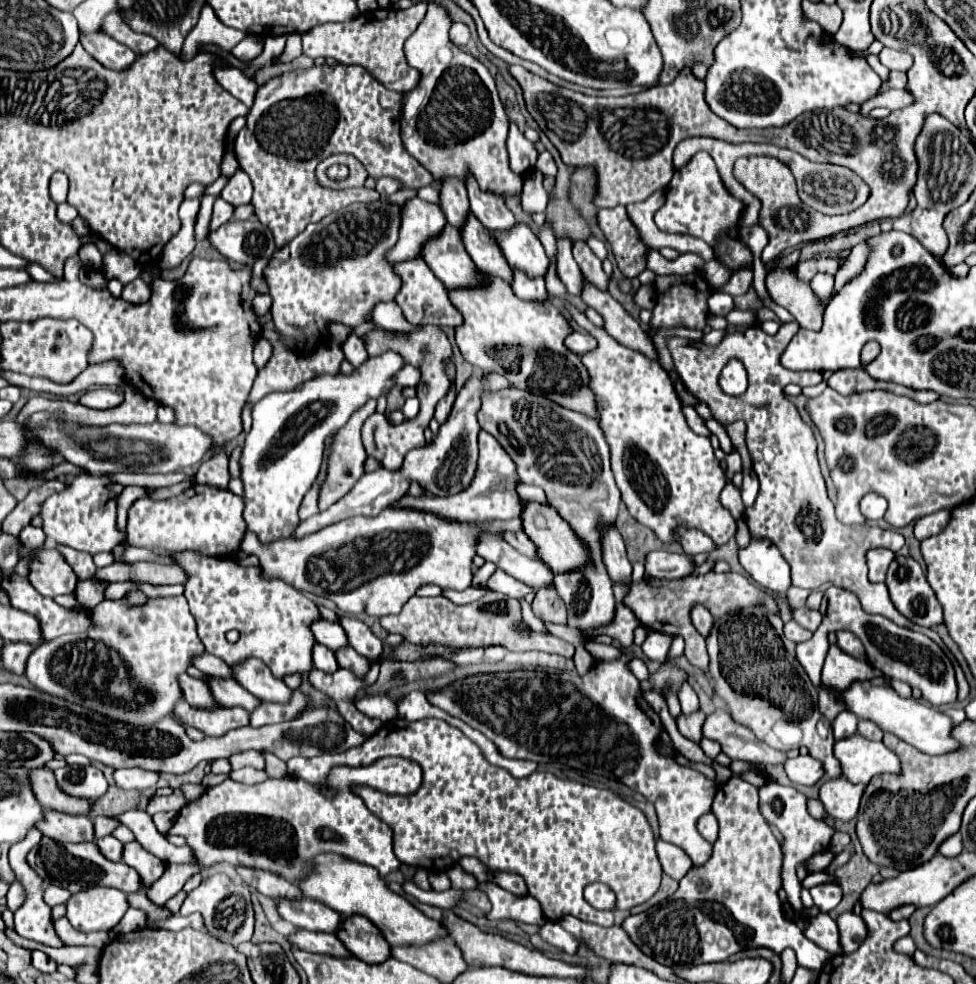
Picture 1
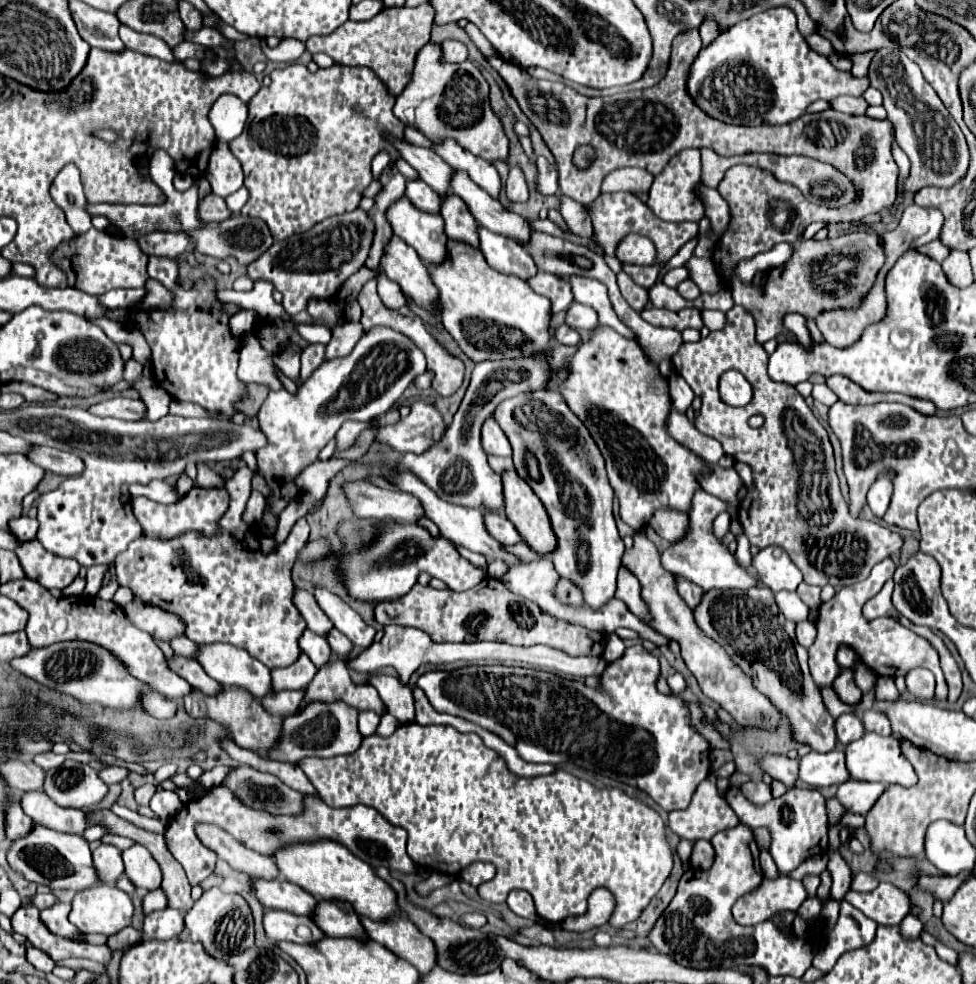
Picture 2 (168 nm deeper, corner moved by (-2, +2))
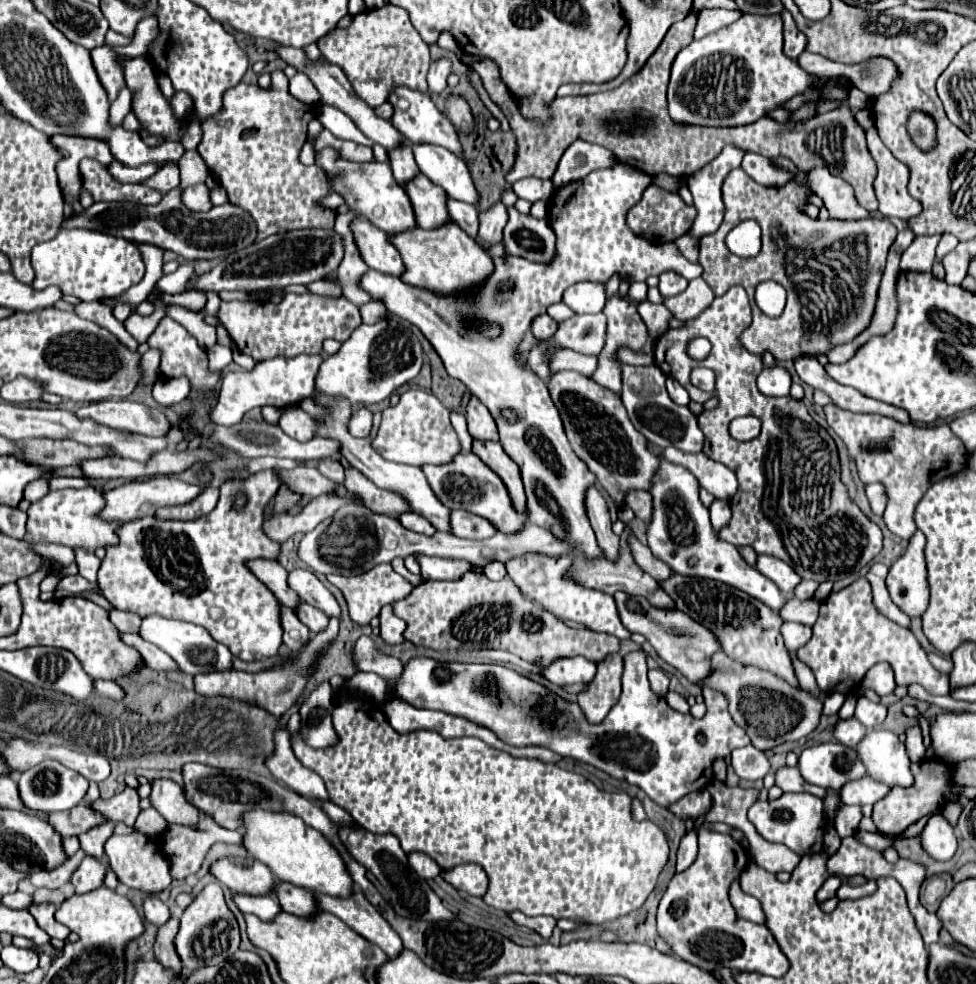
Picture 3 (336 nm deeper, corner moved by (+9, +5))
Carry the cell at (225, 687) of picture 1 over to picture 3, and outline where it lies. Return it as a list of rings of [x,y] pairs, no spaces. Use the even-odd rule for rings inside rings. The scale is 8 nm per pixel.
[[[122,632],[120,638],[122,638],[124,644],[128,644],[128,646],[132,646],[132,648],[136,648],[136,650],[140,652],[140,656],[146,660],[148,668],[152,668],[152,670],[162,670],[162,672],[178,670],[176,662],[174,662],[166,652],[162,652],[158,646],[152,646],[150,642],[142,640],[138,634],[124,634],[124,632]]]

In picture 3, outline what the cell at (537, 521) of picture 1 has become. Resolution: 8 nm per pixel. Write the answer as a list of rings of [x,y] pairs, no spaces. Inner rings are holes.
[[[474,438],[472,452],[484,464],[488,464],[504,480],[504,484],[508,486],[508,492],[510,492],[510,498],[512,498],[516,510],[524,512],[524,508],[526,508],[526,496],[524,496],[524,486],[522,486],[520,470],[516,466],[516,462],[512,462],[512,458],[504,452],[504,448],[500,446],[500,442],[480,442],[478,438]]]

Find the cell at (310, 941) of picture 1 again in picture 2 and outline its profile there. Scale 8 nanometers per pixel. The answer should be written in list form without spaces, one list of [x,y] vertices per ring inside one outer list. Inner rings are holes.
[[[265,911],[263,917],[265,933],[271,941],[293,941],[293,943],[317,943],[325,935],[309,917],[299,917],[287,911]]]

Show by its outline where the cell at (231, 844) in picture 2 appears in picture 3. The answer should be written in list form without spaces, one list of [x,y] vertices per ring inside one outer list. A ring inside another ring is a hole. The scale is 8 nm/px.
[[[168,778],[152,782],[150,804],[156,808],[168,824],[196,824],[198,810],[190,806],[182,794],[182,788]]]

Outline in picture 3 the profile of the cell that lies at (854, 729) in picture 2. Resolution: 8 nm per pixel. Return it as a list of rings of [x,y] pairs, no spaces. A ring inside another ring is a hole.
[[[848,718],[848,720],[840,720],[836,724],[834,736],[838,742],[842,742],[844,746],[858,746],[858,742],[864,738],[864,734],[868,734],[868,730],[856,720],[856,718]]]

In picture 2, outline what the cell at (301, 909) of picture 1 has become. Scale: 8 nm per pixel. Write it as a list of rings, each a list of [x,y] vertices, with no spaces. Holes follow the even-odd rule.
[[[257,879],[253,883],[255,897],[269,909],[283,909],[287,913],[297,913],[305,917],[313,917],[317,899],[307,891],[299,889],[299,885],[291,885],[285,879],[263,881]]]

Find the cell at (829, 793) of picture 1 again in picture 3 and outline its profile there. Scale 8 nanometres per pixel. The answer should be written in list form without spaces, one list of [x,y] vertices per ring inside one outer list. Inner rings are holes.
[[[864,776],[860,780],[848,782],[842,790],[840,790],[840,798],[846,804],[876,804],[880,798],[884,798],[884,794],[890,792],[890,786],[884,786],[882,782],[874,782],[874,778]]]

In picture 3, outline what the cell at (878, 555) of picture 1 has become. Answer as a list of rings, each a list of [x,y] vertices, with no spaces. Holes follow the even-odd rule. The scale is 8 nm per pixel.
[[[858,578],[840,592],[832,592],[822,602],[820,616],[812,630],[812,640],[798,650],[798,658],[812,670],[818,690],[824,696],[836,690],[842,694],[844,690],[856,690],[866,672],[878,662],[888,662],[892,666],[898,686],[910,686],[916,682],[930,694],[948,694],[948,676],[930,664],[928,654],[914,634],[874,608],[872,588],[866,578]]]

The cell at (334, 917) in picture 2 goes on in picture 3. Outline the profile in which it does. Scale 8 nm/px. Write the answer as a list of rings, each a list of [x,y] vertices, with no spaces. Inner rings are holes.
[[[278,882],[274,894],[284,912],[290,912],[296,916],[312,916],[314,912],[318,912],[318,904],[316,904],[312,892],[308,892],[304,888],[296,888],[288,882]]]

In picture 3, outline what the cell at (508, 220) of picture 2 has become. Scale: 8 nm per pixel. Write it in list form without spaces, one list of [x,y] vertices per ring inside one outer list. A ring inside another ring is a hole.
[[[426,142],[412,144],[412,150],[420,172],[426,174],[436,186],[444,188],[444,192],[450,198],[456,198],[468,204],[478,202],[478,192],[472,184],[472,178],[464,160],[456,158],[456,154],[444,150],[442,146],[426,144]]]

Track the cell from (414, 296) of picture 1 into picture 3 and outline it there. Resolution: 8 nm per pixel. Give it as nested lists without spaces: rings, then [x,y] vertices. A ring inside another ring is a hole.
[[[356,216],[350,226],[354,234],[354,242],[362,254],[362,260],[378,272],[400,276],[404,272],[404,264],[396,248],[388,242],[388,234],[370,224],[366,218]]]

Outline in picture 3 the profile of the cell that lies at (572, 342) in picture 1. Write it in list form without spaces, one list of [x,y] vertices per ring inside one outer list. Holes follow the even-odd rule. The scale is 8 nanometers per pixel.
[[[540,314],[540,316],[534,318],[530,330],[532,330],[532,334],[534,334],[538,340],[546,340],[546,338],[550,338],[550,336],[554,334],[556,328],[558,328],[558,324],[556,324],[548,314]]]

